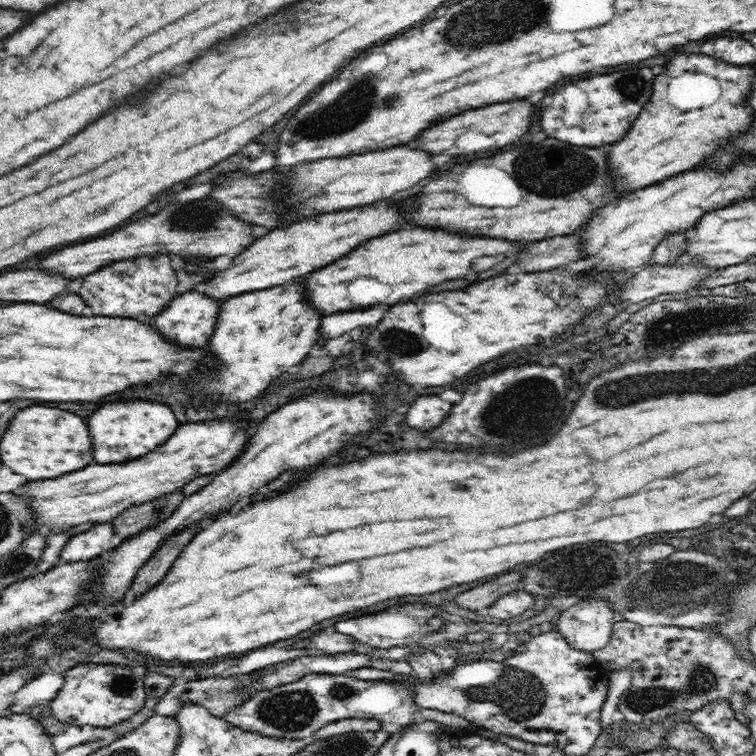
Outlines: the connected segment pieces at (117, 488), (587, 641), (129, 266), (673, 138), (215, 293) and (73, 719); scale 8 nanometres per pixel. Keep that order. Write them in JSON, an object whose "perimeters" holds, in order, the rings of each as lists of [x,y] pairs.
{"perimeters":[[[[210,420],[182,424],[166,444],[140,460],[124,464],[96,464],[92,462],[84,470],[64,474],[52,480],[28,482],[24,498],[32,506],[34,526],[40,530],[48,526],[52,532],[70,530],[84,522],[111,522],[126,508],[147,503],[162,495],[180,491],[196,477],[222,472],[244,450],[248,436],[244,434],[244,420]]],[[[586,596],[562,612],[558,630],[572,648],[593,653],[608,644],[615,624],[611,604]]],[[[156,254],[150,258],[140,256],[134,260],[120,260],[86,276],[80,296],[96,316],[156,316],[176,296],[176,286],[178,280],[174,268],[170,266],[170,258],[166,254]]],[[[680,52],[670,58],[664,72],[656,76],[652,98],[628,136],[610,146],[608,164],[615,190],[632,192],[674,178],[698,166],[730,140],[736,140],[754,120],[754,112],[746,106],[752,90],[752,72],[750,66],[734,66],[706,54]]],[[[380,200],[374,206],[364,208],[352,208],[344,212],[332,212],[324,216],[314,216],[302,222],[294,222],[286,228],[276,228],[268,231],[262,238],[254,240],[252,246],[248,246],[244,252],[240,252],[232,266],[224,272],[216,272],[214,278],[208,282],[206,294],[214,300],[226,300],[234,294],[244,294],[250,290],[264,290],[272,286],[280,286],[288,280],[294,280],[298,276],[304,276],[316,268],[324,268],[342,256],[346,256],[350,250],[354,250],[360,242],[368,238],[382,236],[386,232],[396,230],[400,216],[400,204]]],[[[86,662],[66,672],[66,682],[60,688],[58,696],[52,700],[51,708],[60,722],[110,728],[136,716],[145,701],[146,692],[142,686],[142,678],[136,678],[128,666]]]]}

